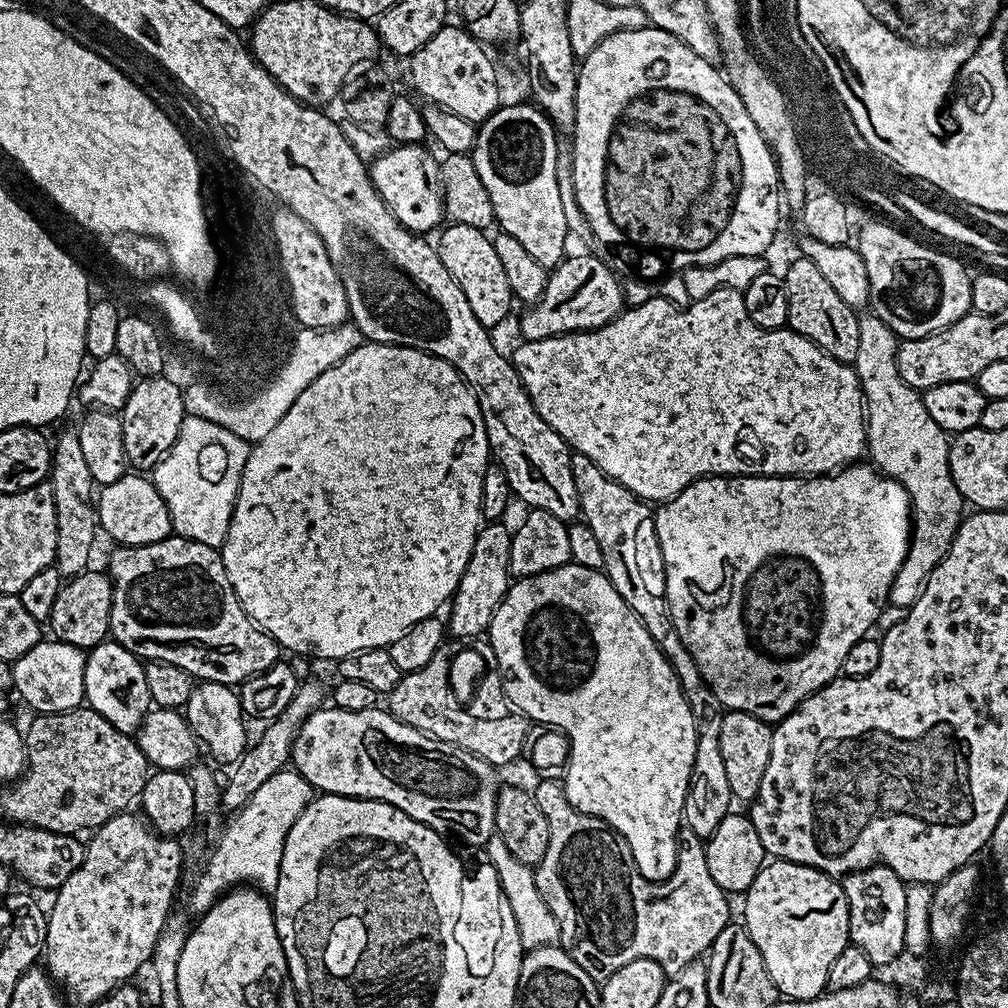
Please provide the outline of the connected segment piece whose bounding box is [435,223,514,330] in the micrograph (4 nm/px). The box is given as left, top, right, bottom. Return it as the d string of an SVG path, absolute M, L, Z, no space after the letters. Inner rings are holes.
M449 223L447 227L439 233L440 244L435 245L437 254L442 258L442 266L446 266L454 282L462 286L462 294L466 294L466 302L470 302L474 318L478 318L484 328L495 330L507 318L508 311L514 305L514 297L493 244L493 237L485 229L474 226Z

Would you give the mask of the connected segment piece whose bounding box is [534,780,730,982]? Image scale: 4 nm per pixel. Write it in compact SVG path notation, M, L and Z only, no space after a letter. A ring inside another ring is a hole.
M540 780L537 785L537 788L534 788L534 795L538 806L542 806L542 814L546 814L546 822L550 822L550 846L546 848L546 854L542 858L542 862L535 865L534 871L538 894L542 894L546 906L550 906L550 910L558 922L558 930L560 931L559 947L568 952L570 958L574 958L574 962L578 962L578 966L582 966L582 970L586 970L586 974L590 974L590 978L597 982L608 980L610 974L622 970L622 966L626 966L635 960L658 962L658 966L662 966L662 970L669 977L677 976L679 972L686 970L686 966L697 963L709 951L715 939L718 938L718 934L730 922L730 916L728 916L728 900L730 900L730 896L729 893L720 889L718 882L714 882L714 878L710 878L710 866L706 866L705 841L701 837L695 836L693 832L681 831L680 849L676 855L676 869L670 874L670 878L668 880L647 880L638 870L638 866L634 862L634 854L630 850L626 838L618 835L605 820L587 816L574 806L570 806L570 802L564 793L563 783L554 780Z

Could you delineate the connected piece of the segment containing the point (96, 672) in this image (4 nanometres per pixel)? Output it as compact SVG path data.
M111 638L97 644L86 656L84 699L87 707L102 714L102 718L120 732L139 733L153 707L150 690L146 690L146 674L140 657Z

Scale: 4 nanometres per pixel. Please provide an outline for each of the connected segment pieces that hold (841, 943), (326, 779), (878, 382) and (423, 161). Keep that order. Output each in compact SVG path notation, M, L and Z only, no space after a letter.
M773 859L760 869L742 900L742 923L758 946L779 995L805 1000L825 991L834 958L850 944L850 910L843 883L817 868Z
M335 706L317 708L302 722L301 728L297 732L297 738L292 748L291 763L294 765L295 771L307 778L308 783L312 785L317 793L329 796L356 796L360 800L381 800L387 804L392 804L398 810L402 810L410 818L429 826L435 825L437 823L435 820L441 820L442 823L449 824L468 844L484 846L496 836L496 807L498 806L498 794L502 787L502 781L496 777L497 765L486 762L480 756L470 754L470 750L462 750L450 742L442 742L438 738L428 736L414 726L406 726L406 722L394 718L392 713L383 707L377 706L370 710L354 710L353 712Z
M873 314L860 316L858 358L854 367L860 379L860 389L864 391L866 405L866 452L869 457L872 455L871 463L888 479L897 480L912 500L912 540L908 543L908 553L902 566L898 570L894 582L888 588L891 607L907 610L922 594L924 584L932 575L934 566L938 566L938 562L942 562L942 558L950 550L952 537L956 535L956 527L960 525L966 502L962 498L958 486L954 486L950 474L949 433L944 432L942 426L938 426L938 422L934 422L934 418L930 418L924 405L923 395L906 382L902 382L902 374L898 374L898 362L896 361L897 343L897 335L888 328L886 322L880 321Z
M424 144L392 146L370 164L372 184L386 206L396 215L400 224L417 234L428 234L431 228L439 229L440 220L445 219L440 164L426 149Z

